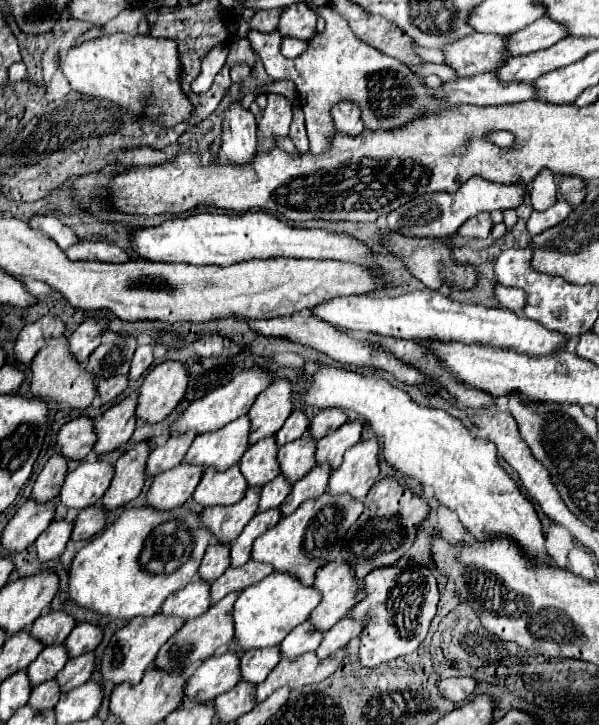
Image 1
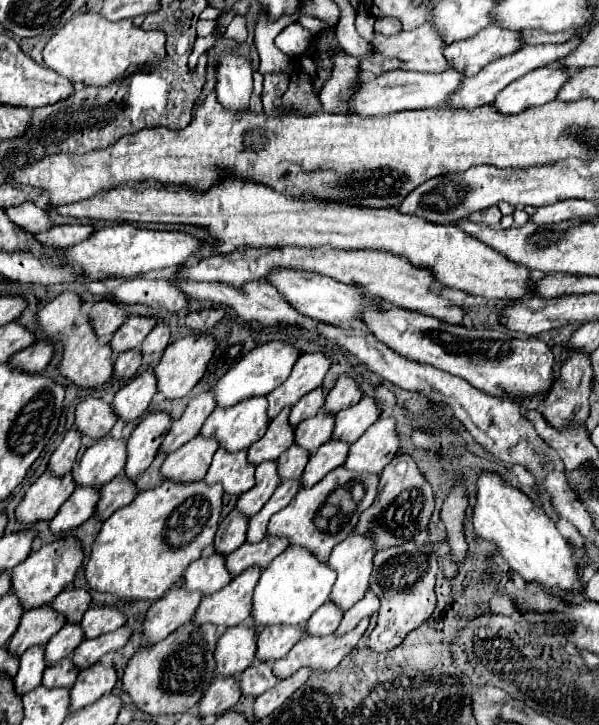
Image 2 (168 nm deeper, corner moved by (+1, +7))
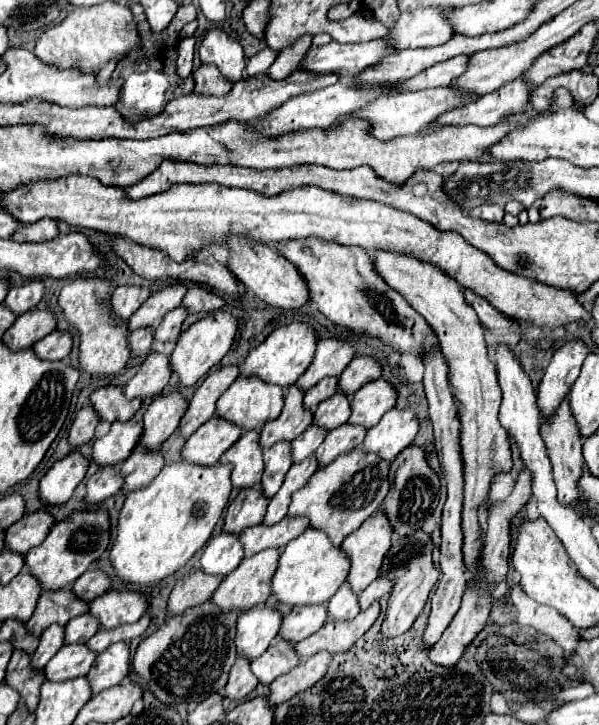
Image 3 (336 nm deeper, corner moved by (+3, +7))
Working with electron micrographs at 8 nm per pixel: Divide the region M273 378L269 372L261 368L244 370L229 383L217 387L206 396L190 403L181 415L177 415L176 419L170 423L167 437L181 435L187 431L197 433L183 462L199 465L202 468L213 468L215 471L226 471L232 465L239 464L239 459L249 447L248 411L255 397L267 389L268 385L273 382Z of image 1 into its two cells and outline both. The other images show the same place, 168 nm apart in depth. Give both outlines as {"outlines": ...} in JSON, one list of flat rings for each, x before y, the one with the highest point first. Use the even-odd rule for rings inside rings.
{"outlines":[[[261,368,244,370,237,377,234,377,232,381,229,381,229,383,217,387,206,396,190,403,190,406,181,415,177,415,176,419,170,423,167,437,181,435,187,431,194,431,197,434,218,431,218,429,228,425,231,421,239,419,242,416,247,416,255,397,261,391,267,389,268,385,273,382,273,378,269,372,265,372]],[[242,416,218,431,197,434,183,462,226,471,232,465,239,464,239,459,247,451,249,431,250,420,248,416]]]}

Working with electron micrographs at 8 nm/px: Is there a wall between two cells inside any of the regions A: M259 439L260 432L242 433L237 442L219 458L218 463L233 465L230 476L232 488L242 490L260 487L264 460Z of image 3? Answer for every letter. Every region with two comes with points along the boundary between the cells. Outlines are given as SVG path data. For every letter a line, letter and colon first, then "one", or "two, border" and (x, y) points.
A: one

